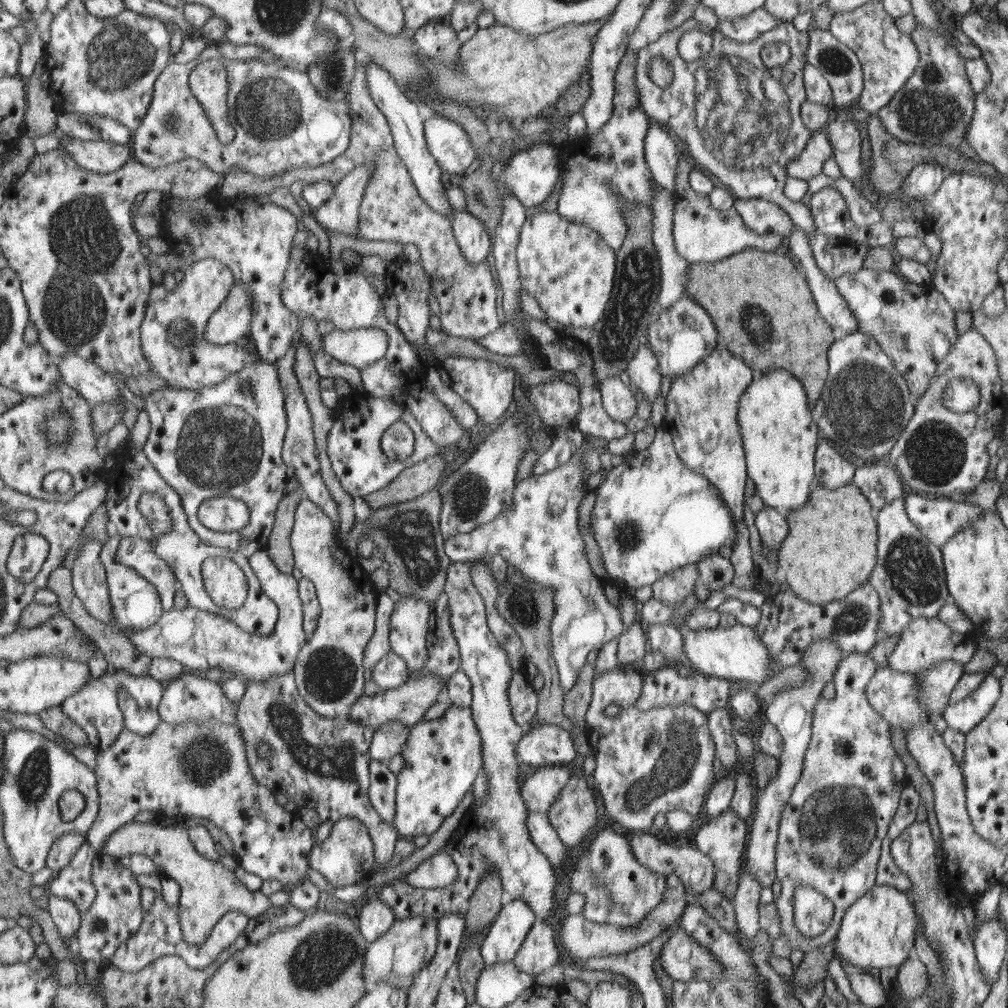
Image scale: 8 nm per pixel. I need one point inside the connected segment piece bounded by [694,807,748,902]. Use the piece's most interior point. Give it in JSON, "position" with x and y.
{"position":[723,840]}

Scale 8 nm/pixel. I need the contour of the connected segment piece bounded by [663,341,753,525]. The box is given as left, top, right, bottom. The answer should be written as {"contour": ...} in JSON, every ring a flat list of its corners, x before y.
{"contour":[[720,341,716,351,696,364,688,374,676,377,666,396,663,427,672,433,680,459,719,489,731,508,735,525,742,519,747,457,740,433,740,396,752,385,752,370]]}

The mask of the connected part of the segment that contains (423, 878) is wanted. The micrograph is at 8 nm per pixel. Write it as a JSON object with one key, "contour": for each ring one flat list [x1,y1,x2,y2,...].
{"contour":[[440,851,401,879,414,888,438,888,452,885,452,881,456,881,456,875,458,870,453,859]]}

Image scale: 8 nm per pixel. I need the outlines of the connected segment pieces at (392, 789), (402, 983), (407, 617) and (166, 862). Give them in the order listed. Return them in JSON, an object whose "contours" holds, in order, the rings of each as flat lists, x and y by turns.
{"contours":[[[371,760,370,782,372,804,384,821,393,823,396,813,397,775,388,769,386,762]],[[426,915,398,919,380,938,368,943,367,954,364,956,364,986,390,982,392,986,408,991,414,978,436,955,436,948,439,948,438,922,439,919]],[[401,596,390,618,391,650,401,656,412,675,428,662,427,637,430,634,431,605,424,598]],[[132,820,114,831,100,852,116,859,122,859,124,855,146,854,156,864,161,876,174,878,180,884,182,892,177,902,178,920,184,940,190,945,204,943,215,924,229,911,244,913,252,918,264,914,272,906,264,892,248,890,238,880,235,871,200,854,184,826,162,827]]]}

